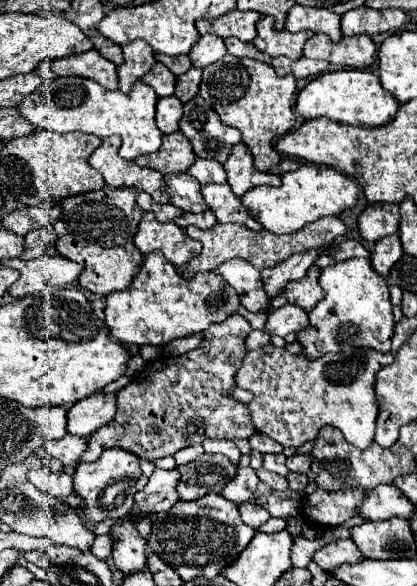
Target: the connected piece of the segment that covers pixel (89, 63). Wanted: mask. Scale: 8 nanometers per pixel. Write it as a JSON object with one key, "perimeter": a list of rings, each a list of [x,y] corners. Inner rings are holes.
{"perimeter":[[[91,49],[87,53],[65,57],[65,59],[59,59],[59,61],[53,61],[51,69],[59,77],[67,77],[67,75],[87,77],[87,79],[97,81],[105,89],[113,89],[113,91],[119,85],[117,65],[111,63],[111,61],[107,61],[105,57],[101,57],[99,51],[95,51],[95,49]]]}

